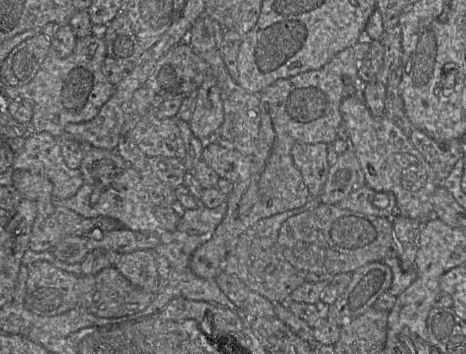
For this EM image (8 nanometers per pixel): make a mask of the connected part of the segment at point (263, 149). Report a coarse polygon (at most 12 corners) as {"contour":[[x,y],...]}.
{"contour":[[362,38],[259,92],[250,176],[227,195],[192,272],[215,279],[237,239],[311,195],[296,143],[332,144],[361,95]]}

